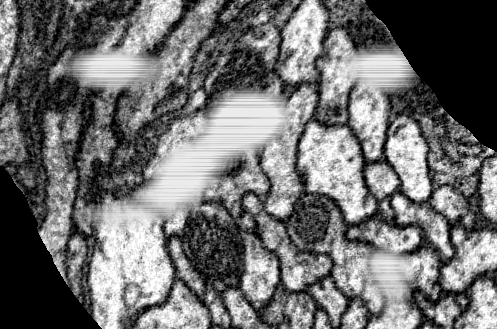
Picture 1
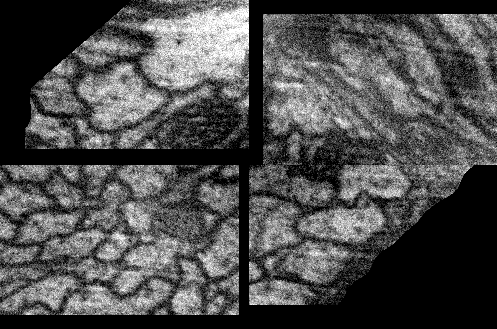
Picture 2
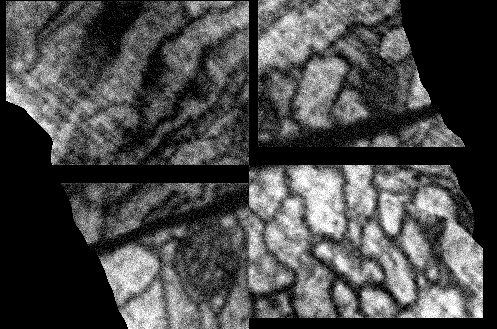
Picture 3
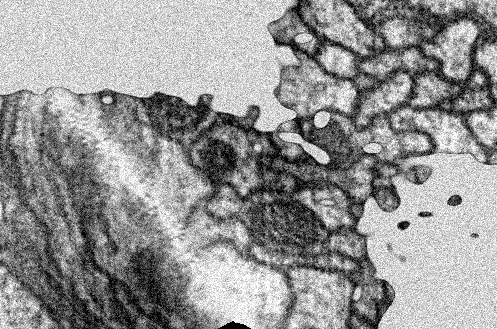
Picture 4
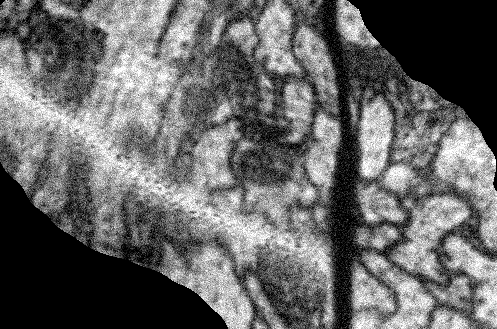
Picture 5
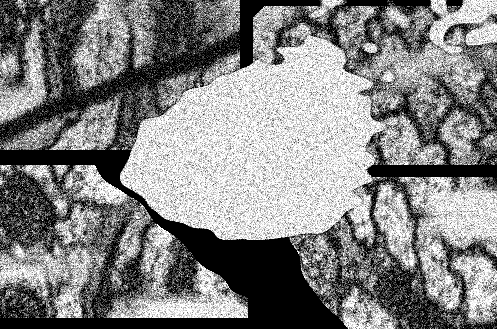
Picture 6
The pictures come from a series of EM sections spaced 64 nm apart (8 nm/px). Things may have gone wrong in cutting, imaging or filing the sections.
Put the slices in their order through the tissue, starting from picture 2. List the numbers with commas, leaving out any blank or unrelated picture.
2, 4, 1, 5, 3, 6

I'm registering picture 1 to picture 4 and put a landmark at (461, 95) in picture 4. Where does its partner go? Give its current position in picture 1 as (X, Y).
(438, 295)

